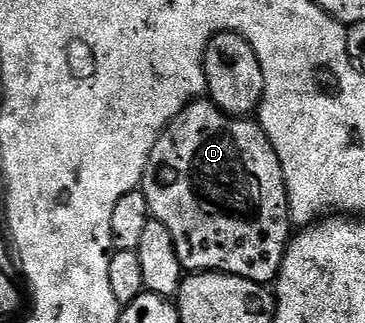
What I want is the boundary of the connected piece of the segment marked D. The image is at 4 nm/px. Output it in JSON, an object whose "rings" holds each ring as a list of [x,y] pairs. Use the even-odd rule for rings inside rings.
{"rings":[[[196,100],[188,104],[184,110],[160,134],[153,152],[149,156],[149,164],[143,173],[141,189],[145,200],[149,200],[151,217],[156,222],[165,224],[169,228],[169,236],[173,236],[173,244],[177,248],[177,260],[181,260],[184,271],[210,272],[212,274],[232,274],[241,276],[245,280],[253,280],[264,284],[274,283],[279,276],[279,269],[283,263],[283,257],[287,251],[287,244],[293,237],[293,223],[291,221],[291,209],[287,199],[285,188],[285,176],[281,172],[281,160],[277,160],[277,152],[273,144],[267,138],[267,131],[259,126],[250,117],[233,118],[219,109],[210,100]]]}

